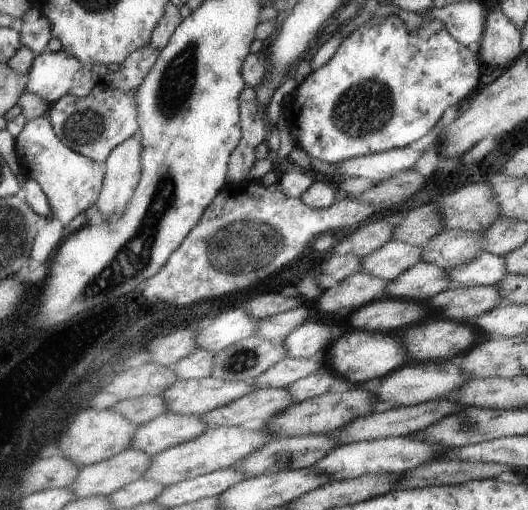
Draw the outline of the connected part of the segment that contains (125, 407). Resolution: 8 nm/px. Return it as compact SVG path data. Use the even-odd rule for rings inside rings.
M141 396L121 400L109 409L120 413L127 421L140 426L142 423L155 419L158 415L167 413L166 403L159 396Z

